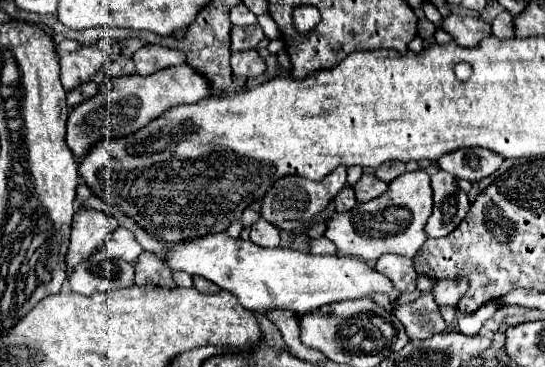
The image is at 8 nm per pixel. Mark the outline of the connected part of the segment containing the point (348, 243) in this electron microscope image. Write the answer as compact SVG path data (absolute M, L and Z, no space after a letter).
M423 169L409 171L399 175L389 183L389 189L365 203L357 203L357 207L339 213L333 211L325 221L325 235L339 249L339 255L357 257L363 261L377 261L385 253L413 257L421 245L427 241L427 219L431 215L433 197L429 187L429 175Z

